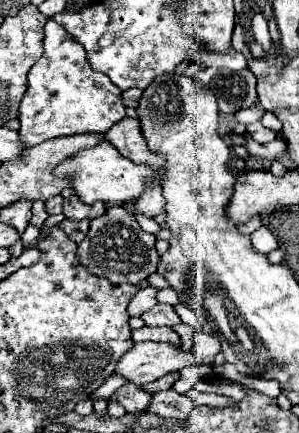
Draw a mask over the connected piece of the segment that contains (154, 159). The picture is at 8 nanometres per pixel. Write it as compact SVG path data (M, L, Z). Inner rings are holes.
M121 118L105 132L105 138L115 146L115 150L119 150L119 154L129 158L131 162L147 164L151 168L159 168L163 164L163 156L147 152L137 118Z

